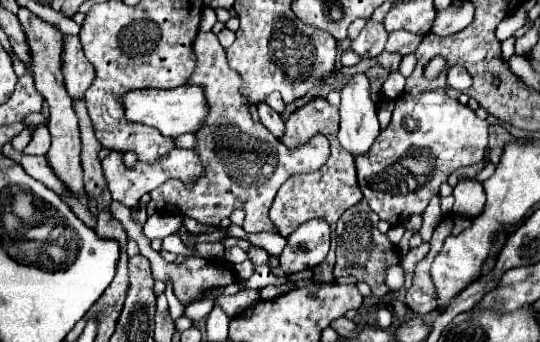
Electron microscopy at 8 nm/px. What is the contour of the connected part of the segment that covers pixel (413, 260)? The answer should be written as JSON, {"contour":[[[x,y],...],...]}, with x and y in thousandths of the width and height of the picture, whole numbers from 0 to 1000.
{"contour":[[[783,708],[780,719],[761,728],[743,769],[750,804],[748,845],[754,848],[763,836],[769,778],[793,740],[794,725],[796,711]]]}

